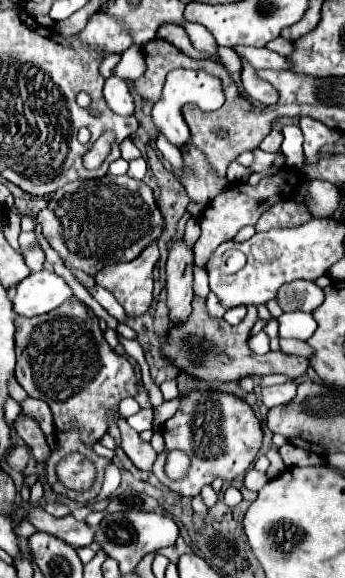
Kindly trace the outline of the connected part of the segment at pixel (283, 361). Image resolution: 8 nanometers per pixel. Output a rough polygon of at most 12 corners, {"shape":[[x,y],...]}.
{"shape":[[196,295],[184,323],[168,323],[160,353],[202,381],[240,381],[308,369],[306,357],[256,355],[256,307],[236,327]]}

